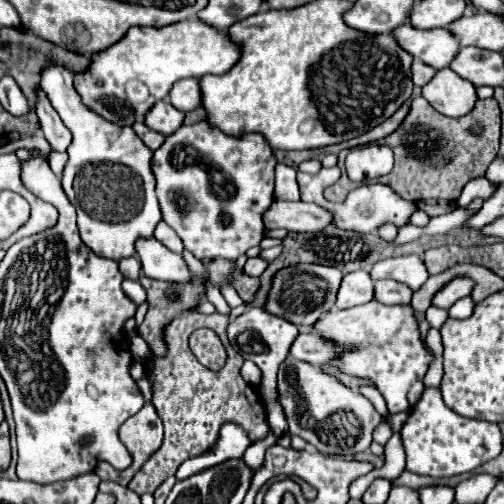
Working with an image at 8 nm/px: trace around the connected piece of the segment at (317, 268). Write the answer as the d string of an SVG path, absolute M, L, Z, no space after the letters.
M298 263L284 267L276 271L272 277L272 285L264 309L276 317L288 319L298 327L300 325L310 327L324 313L324 307L334 307L336 289L340 287L340 281L342 281L342 271L336 267L318 265L318 263Z

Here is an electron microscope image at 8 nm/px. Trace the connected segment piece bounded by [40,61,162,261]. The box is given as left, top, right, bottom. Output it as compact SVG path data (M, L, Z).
M54 61L52 65L48 63L42 71L40 85L72 133L62 187L78 211L82 241L104 259L120 261L136 255L136 241L152 237L154 227L162 221L154 193L156 179L150 169L152 151L140 141L132 127L110 125L108 121L102 121L102 117L96 117L90 109L84 109L84 105L80 105L80 97L74 93L72 71L64 65Z

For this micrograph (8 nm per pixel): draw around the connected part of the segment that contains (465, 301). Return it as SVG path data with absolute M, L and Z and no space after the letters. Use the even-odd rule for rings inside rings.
M460 297L452 309L448 309L448 315L450 317L456 317L456 319L464 319L464 317L470 317L472 315L472 305L474 301L470 297Z

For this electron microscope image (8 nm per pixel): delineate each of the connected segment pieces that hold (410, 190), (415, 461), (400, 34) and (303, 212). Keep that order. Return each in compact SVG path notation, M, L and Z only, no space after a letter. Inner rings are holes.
M416 97L410 105L408 115L398 125L394 133L382 139L394 151L394 171L382 177L386 185L390 185L400 197L410 201L426 201L426 199L444 199L456 201L464 189L464 185L476 177L486 175L488 165L498 155L500 145L500 109L494 97L476 101L474 109L458 119L444 117L436 113L424 101L424 97ZM480 125L482 133L476 135L472 129Z
M424 389L422 399L412 409L400 435L406 451L405 469L432 477L470 473L480 465L488 463L490 459L496 459L502 451L502 431L496 423L456 415L444 405L438 389Z
M404 23L404 25L396 27L390 35L414 59L420 59L434 69L448 67L448 61L452 61L452 57L460 49L456 37L452 37L452 33L448 29L420 31L420 29L414 29L412 25Z
M274 201L266 211L264 211L264 227L266 229L276 229L284 227L288 231L320 231L328 223L332 223L330 213L326 209L320 209L318 205L312 203L288 203L288 201Z

